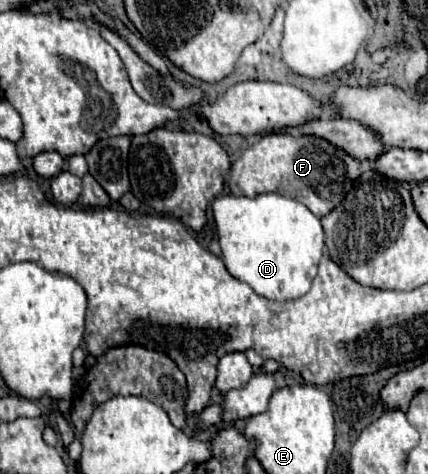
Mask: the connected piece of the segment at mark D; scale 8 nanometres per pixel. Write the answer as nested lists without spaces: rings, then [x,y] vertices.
[[[277,193],[253,199],[219,195],[211,209],[223,249],[223,263],[233,277],[249,283],[257,295],[273,301],[297,299],[309,291],[325,241],[319,217],[303,203]]]

